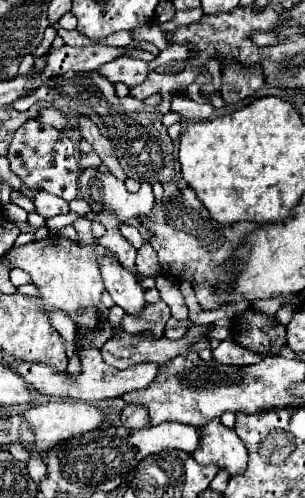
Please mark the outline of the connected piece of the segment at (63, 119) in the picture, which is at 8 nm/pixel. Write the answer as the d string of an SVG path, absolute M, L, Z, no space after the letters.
M42 107L40 115L38 115L38 121L42 121L44 125L52 125L60 131L66 131L66 127L70 123L70 117L66 113L62 113L60 109L56 109L56 107Z

